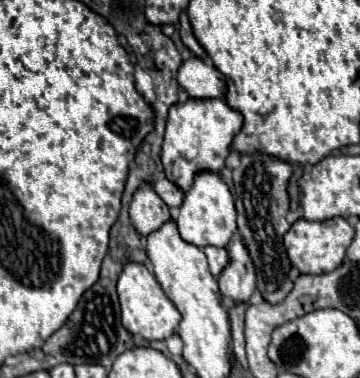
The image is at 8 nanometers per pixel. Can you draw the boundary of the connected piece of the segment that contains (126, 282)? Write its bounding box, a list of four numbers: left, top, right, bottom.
[117,263,181,341]

